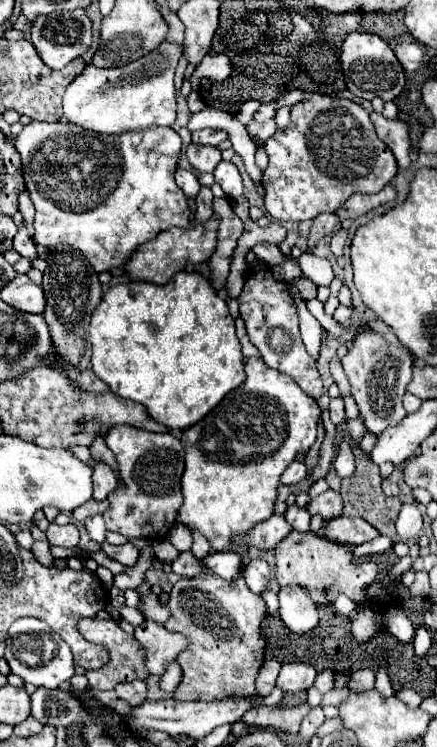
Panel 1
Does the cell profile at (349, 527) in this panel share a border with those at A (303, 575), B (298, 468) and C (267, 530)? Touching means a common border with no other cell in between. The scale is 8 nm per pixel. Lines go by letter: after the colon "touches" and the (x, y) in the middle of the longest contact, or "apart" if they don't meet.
A: touches (328, 538)
B: apart
C: apart

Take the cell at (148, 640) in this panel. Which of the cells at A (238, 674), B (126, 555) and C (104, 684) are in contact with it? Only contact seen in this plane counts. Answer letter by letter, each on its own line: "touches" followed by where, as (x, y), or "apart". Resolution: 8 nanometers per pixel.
A: touches (182, 634)
B: apart
C: touches (145, 652)

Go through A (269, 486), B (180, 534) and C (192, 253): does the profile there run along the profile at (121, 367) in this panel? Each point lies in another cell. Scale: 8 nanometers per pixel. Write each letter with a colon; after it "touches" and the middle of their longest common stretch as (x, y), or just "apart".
A: touches (222, 399)
B: apart
C: touches (160, 284)

